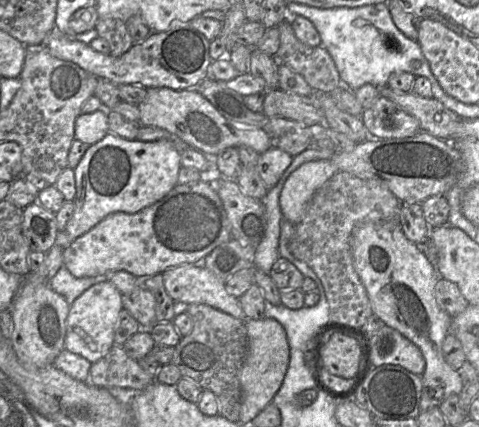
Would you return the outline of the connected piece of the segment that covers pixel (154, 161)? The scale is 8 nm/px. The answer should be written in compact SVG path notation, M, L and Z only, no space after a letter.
M108 132L103 139L88 147L74 168L75 209L65 229L58 231L55 244L65 248L111 213L134 214L158 202L177 185L181 167L180 151L169 142L128 140Z

